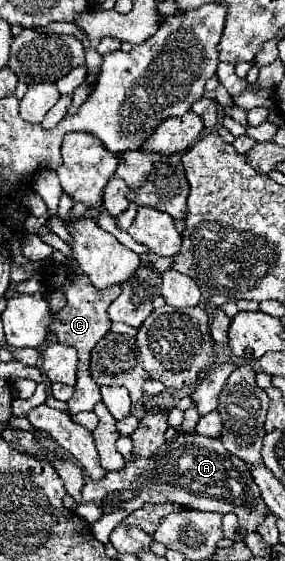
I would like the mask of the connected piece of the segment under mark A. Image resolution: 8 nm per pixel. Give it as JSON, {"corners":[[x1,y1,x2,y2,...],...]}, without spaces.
{"corners":[[178,434,172,442,166,442,152,458,134,458,126,462,124,470,108,472,100,482,84,482,82,486,82,504,94,502,104,514,124,508,134,512,136,508,152,502,178,502,190,510,206,512,234,512,240,526,246,532,256,532,258,524,264,520,266,506,256,490,256,482,250,474,250,468,232,456,218,438,206,438,198,434]]}

